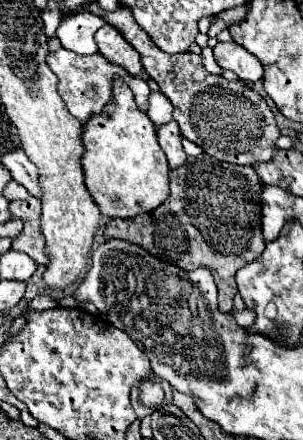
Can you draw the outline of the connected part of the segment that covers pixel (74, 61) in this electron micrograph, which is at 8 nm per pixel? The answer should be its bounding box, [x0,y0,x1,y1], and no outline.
[47,49,151,123]

